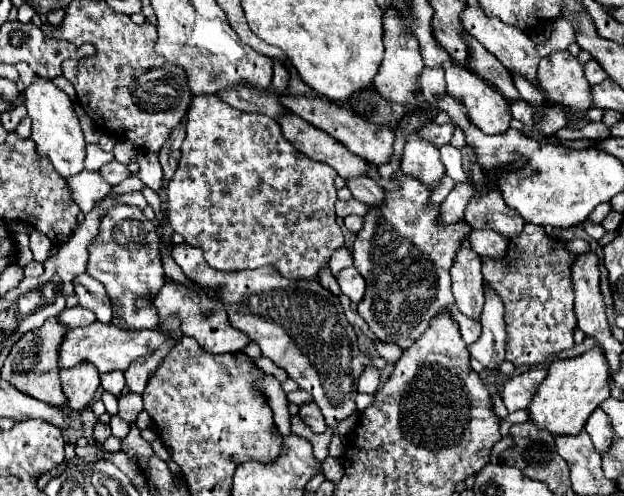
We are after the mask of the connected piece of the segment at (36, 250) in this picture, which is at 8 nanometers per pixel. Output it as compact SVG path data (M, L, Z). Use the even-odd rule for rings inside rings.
M31 230L31 232L29 232L29 240L31 240L31 242L29 242L29 248L31 248L35 260L37 260L37 262L45 262L45 260L49 258L51 240L49 240L45 234L41 234L39 230Z

